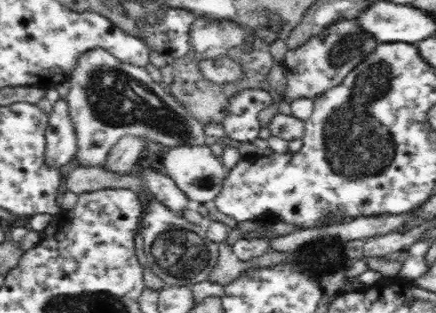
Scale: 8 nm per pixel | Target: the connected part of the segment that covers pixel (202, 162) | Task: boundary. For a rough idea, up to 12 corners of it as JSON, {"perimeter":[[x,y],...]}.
{"perimeter":[[178,144],[167,176],[195,206],[213,201],[228,174],[209,147]]}

